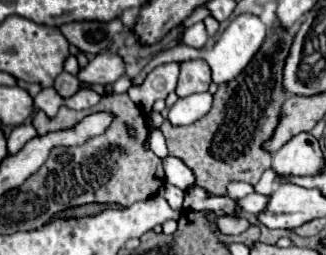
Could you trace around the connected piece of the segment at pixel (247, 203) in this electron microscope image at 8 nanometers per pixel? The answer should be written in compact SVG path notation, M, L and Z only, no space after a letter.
M251 193L243 199L237 199L237 207L247 211L247 213L259 213L259 209L263 209L263 205L267 205L267 197L265 195L257 195L257 193Z

